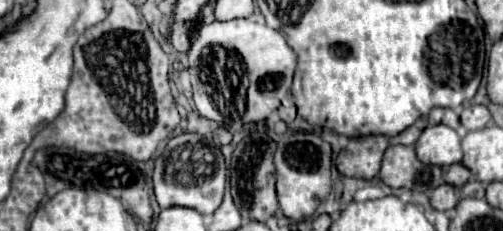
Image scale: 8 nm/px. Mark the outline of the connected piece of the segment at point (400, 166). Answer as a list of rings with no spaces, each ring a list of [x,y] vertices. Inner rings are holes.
[[[389,146],[381,164],[381,180],[391,188],[433,188],[431,168],[421,164],[413,146]]]

